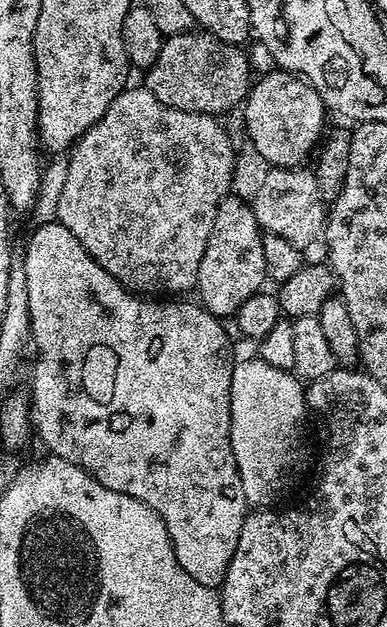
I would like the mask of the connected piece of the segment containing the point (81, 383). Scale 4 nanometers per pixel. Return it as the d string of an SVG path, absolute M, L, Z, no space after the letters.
M58 222L49 224L41 224L33 227L32 237L28 240L28 245L22 248L25 260L26 270L26 287L29 290L29 322L31 324L31 343L34 345L34 354L36 350L36 365L32 368L32 396L30 395L30 420L34 425L34 432L40 435L42 443L48 447L47 451L58 458L66 458L66 462L74 462L74 466L78 466L82 470L86 470L98 482L102 482L102 486L106 486L110 490L118 490L118 494L126 494L130 498L138 498L138 502L142 502L146 506L150 506L150 510L154 510L162 518L162 522L166 526L166 530L172 539L174 546L174 554L178 558L178 562L182 566L182 570L186 570L186 574L190 574L190 578L194 578L194 582L198 582L202 586L216 590L223 585L226 578L226 570L230 566L230 562L234 558L234 550L238 546L238 534L242 534L242 522L248 517L250 506L246 502L246 494L242 494L242 478L238 474L238 466L234 458L234 450L230 442L230 422L232 415L230 414L230 382L232 381L232 369L234 367L234 359L232 360L233 341L229 339L223 323L217 317L213 316L199 303L179 304L179 299L168 298L163 304L160 298L145 298L140 294L133 294L124 288L113 276L106 274L106 270L102 270L102 266L98 266L98 262L94 262L94 258L90 258L90 254L86 250L86 246L82 246L82 242L78 242L78 238L74 238L74 234L70 234L70 230L66 230L66 226L62 226Z

